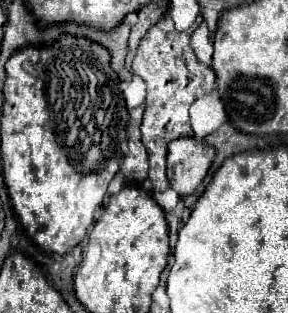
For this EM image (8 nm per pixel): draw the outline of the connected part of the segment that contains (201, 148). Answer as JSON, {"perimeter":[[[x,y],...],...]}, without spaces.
{"perimeter":[[[178,138],[168,144],[168,178],[180,196],[192,194],[204,180],[216,150],[198,138]]]}

